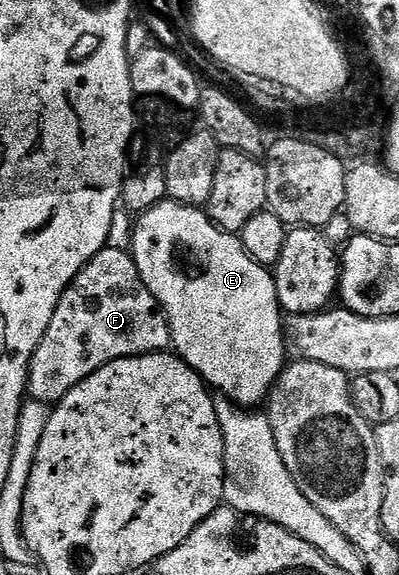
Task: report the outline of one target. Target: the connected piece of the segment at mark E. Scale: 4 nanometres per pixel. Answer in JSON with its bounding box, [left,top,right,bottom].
[132,197,284,409]

